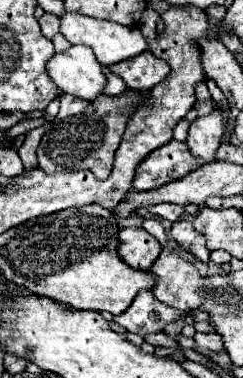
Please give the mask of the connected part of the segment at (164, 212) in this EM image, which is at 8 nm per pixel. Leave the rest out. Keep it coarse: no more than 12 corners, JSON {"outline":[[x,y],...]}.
{"outline":[[161,203],[142,207],[135,214],[153,214],[170,222],[183,214],[181,205]]}

